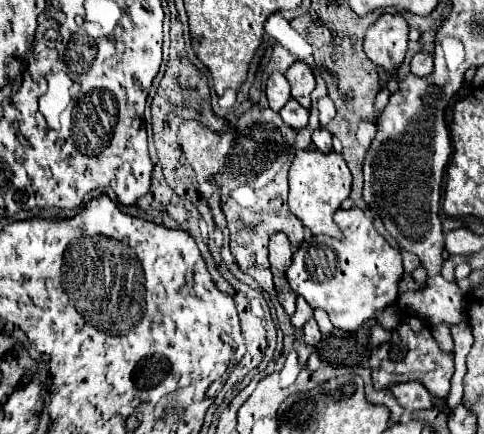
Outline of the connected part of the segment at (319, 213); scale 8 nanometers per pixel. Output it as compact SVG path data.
M313 148L295 152L295 160L289 170L289 210L313 234L327 234L327 236L339 234L337 224L333 222L333 214L339 210L341 202L349 198L349 192L351 192L351 172L341 154L337 152L323 154Z

